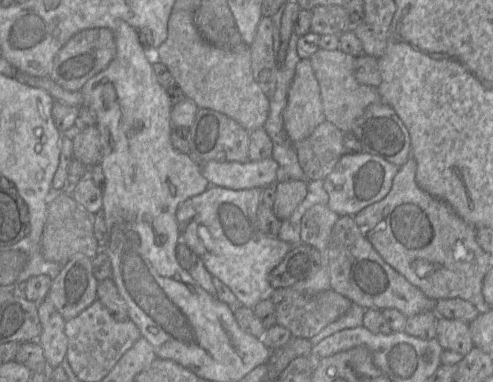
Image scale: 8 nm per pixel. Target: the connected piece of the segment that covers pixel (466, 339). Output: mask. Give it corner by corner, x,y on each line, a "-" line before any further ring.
437,317
436,338
444,350
466,356
474,347
469,324
460,320

